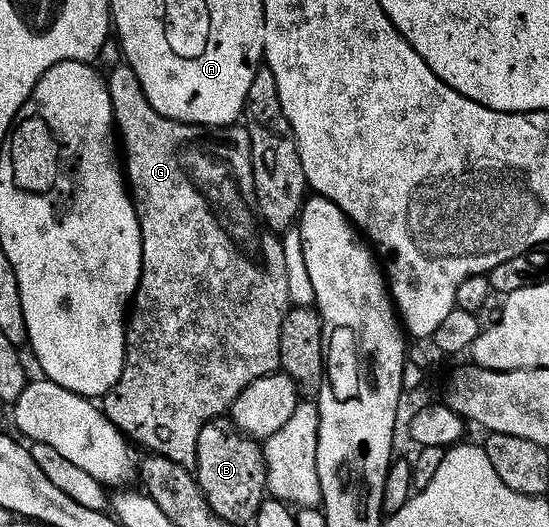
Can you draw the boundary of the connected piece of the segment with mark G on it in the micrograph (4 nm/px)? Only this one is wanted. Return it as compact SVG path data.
M119 64L106 74L110 104L112 105L112 121L118 131L118 142L122 147L122 169L126 175L126 185L136 204L136 215L140 225L142 240L142 268L140 283L136 286L135 295L130 303L130 313L126 318L124 332L124 367L118 380L102 396L102 411L124 435L133 443L145 446L145 451L161 454L174 464L195 467L198 452L198 432L211 418L221 417L231 411L232 401L250 384L250 380L258 380L258 376L277 373L280 365L280 333L282 320L290 309L288 289L286 288L286 256L284 243L273 231L264 225L256 209L256 189L252 175L252 141L248 135L248 127L244 124L233 124L215 129L206 126L195 126L189 122L170 120L170 116L162 116L146 100L146 92L142 92L142 84L138 84L138 76L134 76L134 68L127 64Z

